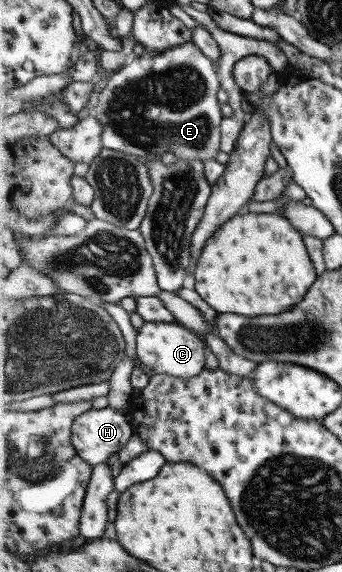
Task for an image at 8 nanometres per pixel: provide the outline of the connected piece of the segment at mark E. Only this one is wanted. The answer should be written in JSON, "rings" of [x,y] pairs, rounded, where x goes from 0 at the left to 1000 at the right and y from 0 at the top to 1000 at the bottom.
{"rings":[[[538,77],[480,91],[424,87],[386,108],[333,124],[292,163],[272,201],[301,217],[301,257],[360,264],[401,274],[442,276],[456,269],[506,266],[532,278],[585,278],[623,287],[646,262],[649,212],[646,180],[635,163],[649,154],[635,114],[573,79]]]}

